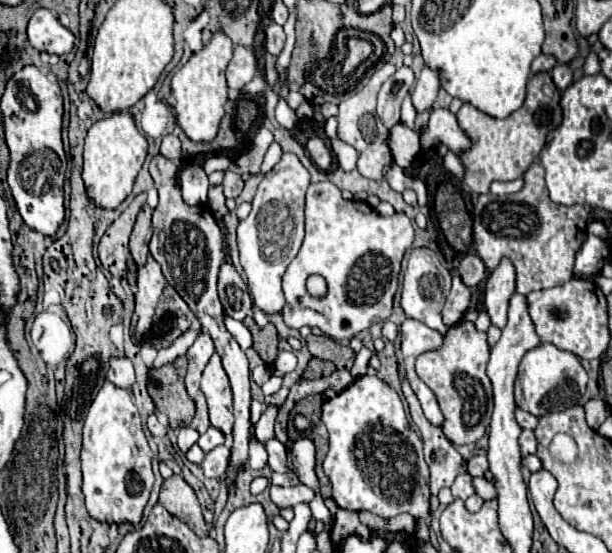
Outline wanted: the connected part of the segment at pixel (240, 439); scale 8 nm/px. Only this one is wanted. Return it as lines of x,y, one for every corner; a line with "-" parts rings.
157,154
151,164
149,172
155,180
155,188
159,190
159,204
153,212
153,238
149,244
149,250
153,258
161,264
163,274
167,282
179,292
179,296
189,304
189,308
199,318
203,330
207,330
215,342
215,350
223,360
223,368
231,380
233,390
233,408
235,408
235,424
233,424
233,448
231,448
231,460
227,474
223,478
227,492
235,494
235,478
241,472
241,468
247,462
247,446
249,446
249,406
251,406
251,380
249,380
249,362
245,352
239,348
239,344
233,340
233,336
227,332
223,324
223,304
217,292
217,280
219,280
219,268
225,262
225,236
219,230
211,210
207,204
199,206
187,206
181,198
181,190
177,184
177,164

